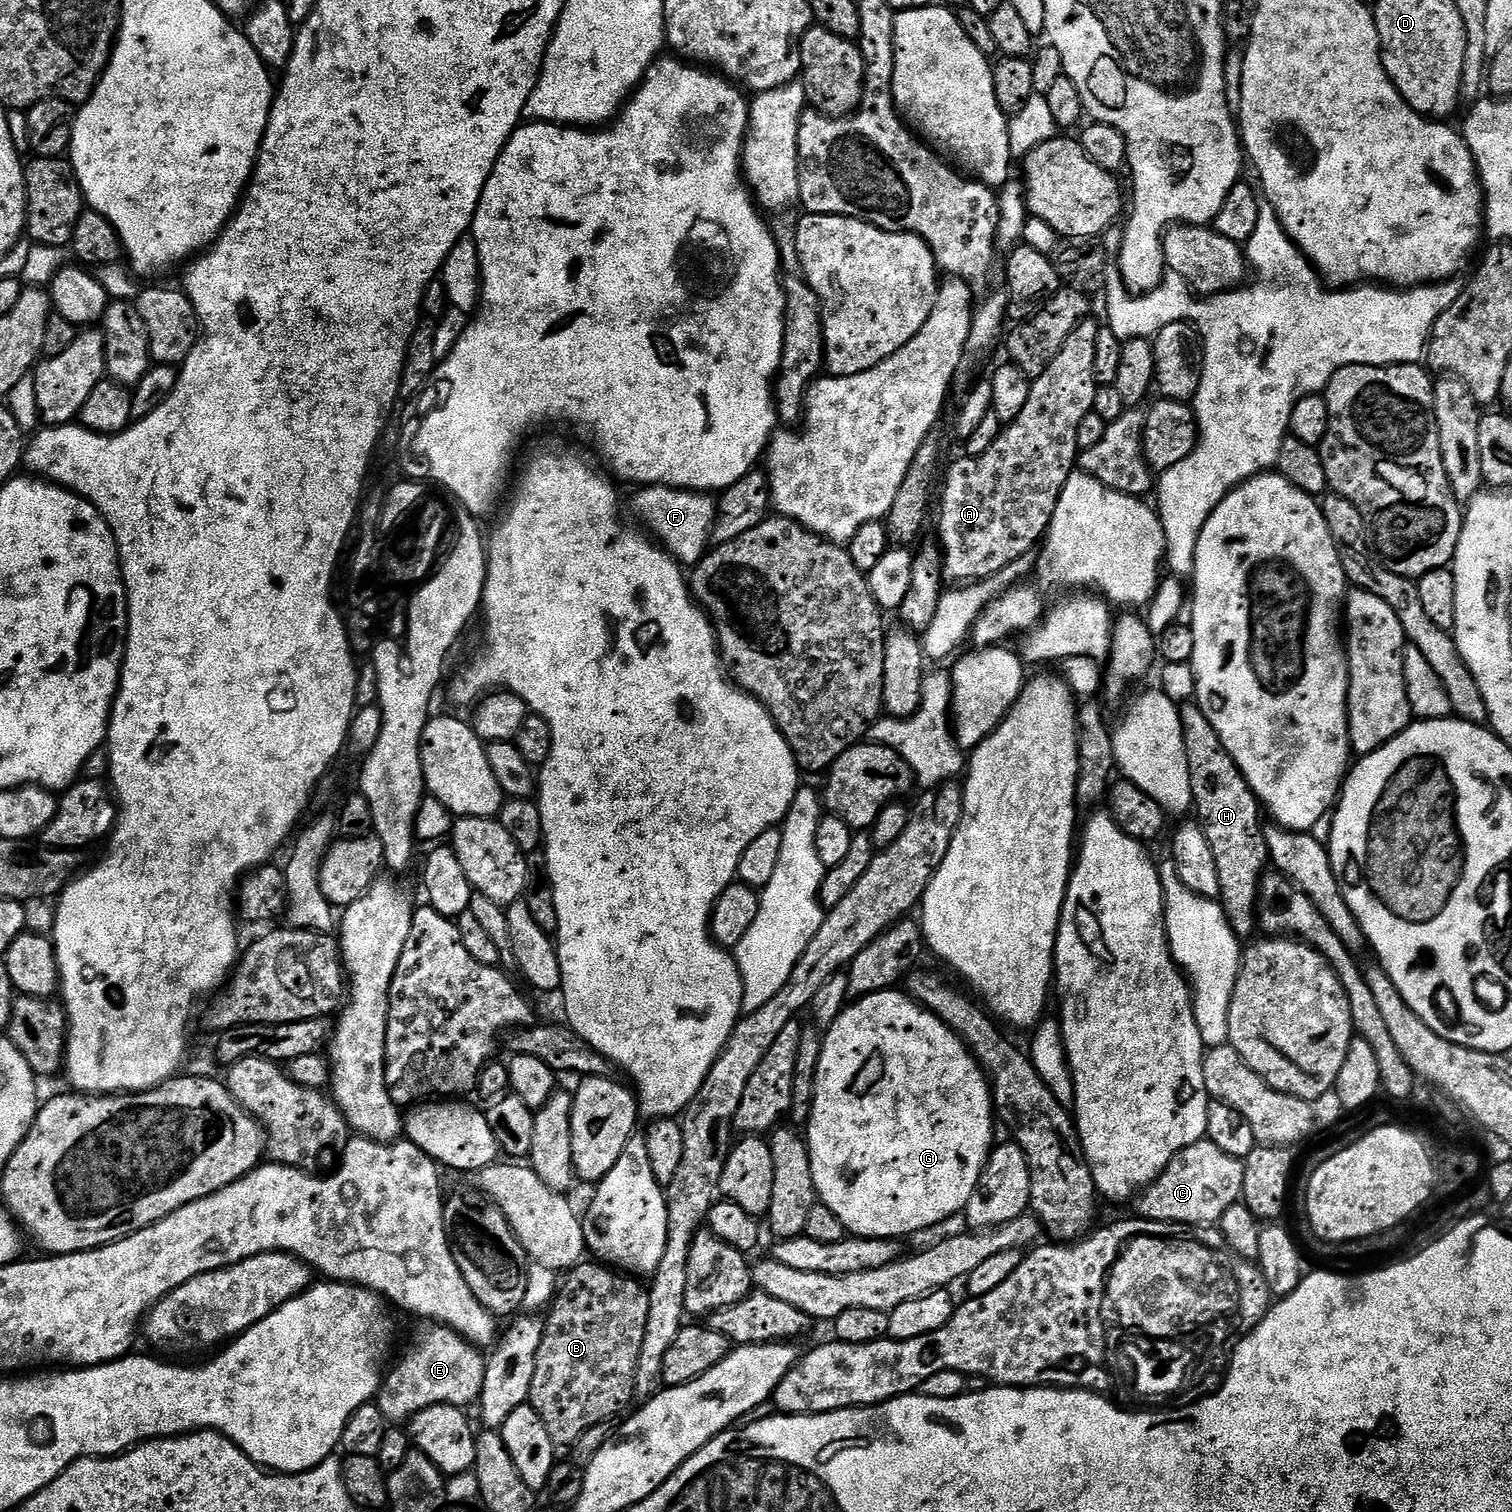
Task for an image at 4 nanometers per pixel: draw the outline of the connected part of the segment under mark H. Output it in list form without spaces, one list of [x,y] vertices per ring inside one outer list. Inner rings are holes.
[[[1189,702],[1183,705],[1180,721],[1182,738],[1186,742],[1186,762],[1190,766],[1195,819],[1206,834],[1206,842],[1210,842],[1210,850],[1214,850],[1214,863],[1218,866],[1218,903],[1233,931],[1245,938],[1251,934],[1252,927],[1257,927],[1260,878],[1270,864],[1265,827],[1260,824],[1262,805],[1238,770],[1234,758],[1230,758],[1226,746],[1222,746],[1218,730],[1214,730],[1210,718],[1202,714],[1199,704]]]

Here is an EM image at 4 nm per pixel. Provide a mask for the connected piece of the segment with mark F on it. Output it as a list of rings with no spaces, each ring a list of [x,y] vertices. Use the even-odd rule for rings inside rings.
[[[649,484],[637,492],[640,493],[633,498],[632,508],[640,515],[639,523],[655,537],[665,552],[674,557],[677,564],[688,570],[695,569],[710,548],[712,529],[718,515],[717,501],[712,501],[713,497],[703,492],[668,488],[665,484]]]

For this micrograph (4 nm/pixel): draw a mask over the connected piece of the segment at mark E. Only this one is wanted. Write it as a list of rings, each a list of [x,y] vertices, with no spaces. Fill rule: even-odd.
[[[429,1323],[425,1332],[420,1332],[412,1340],[412,1349],[392,1368],[392,1373],[383,1377],[380,1391],[376,1393],[374,1403],[380,1407],[382,1414],[390,1422],[407,1422],[414,1414],[426,1410],[435,1404],[453,1404],[456,1408],[464,1408],[468,1404],[475,1405],[482,1394],[484,1385],[484,1365],[486,1356],[475,1344],[468,1343],[452,1328],[442,1324]]]

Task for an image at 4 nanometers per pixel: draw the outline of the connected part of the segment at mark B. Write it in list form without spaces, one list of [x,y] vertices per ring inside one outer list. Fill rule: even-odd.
[[[581,1262],[577,1264],[563,1277],[556,1299],[552,1301],[547,1309],[546,1319],[544,1320],[544,1337],[542,1338],[542,1344],[538,1346],[536,1365],[534,1366],[534,1382],[530,1382],[528,1403],[532,1405],[534,1410],[538,1410],[538,1418],[542,1418],[542,1422],[546,1422],[546,1430],[550,1433],[550,1438],[557,1446],[564,1446],[564,1444],[575,1445],[586,1430],[590,1430],[591,1427],[598,1426],[599,1423],[604,1423],[607,1420],[617,1419],[620,1416],[619,1412],[628,1403],[633,1403],[634,1374],[638,1368],[638,1354],[642,1352],[642,1338],[646,1336],[646,1317],[650,1314],[648,1288],[645,1285],[640,1285],[643,1283],[639,1279],[628,1274],[621,1274],[619,1271],[613,1270],[600,1262],[588,1263]]]

